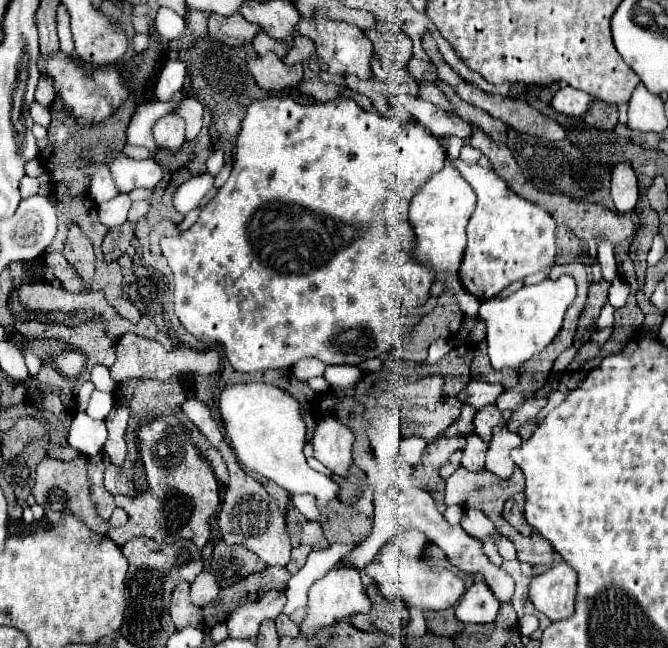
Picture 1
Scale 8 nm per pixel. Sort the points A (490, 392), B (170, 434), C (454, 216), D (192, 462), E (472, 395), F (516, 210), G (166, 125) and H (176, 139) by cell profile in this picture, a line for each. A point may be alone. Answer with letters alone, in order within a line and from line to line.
A E
B D
C
F
G H

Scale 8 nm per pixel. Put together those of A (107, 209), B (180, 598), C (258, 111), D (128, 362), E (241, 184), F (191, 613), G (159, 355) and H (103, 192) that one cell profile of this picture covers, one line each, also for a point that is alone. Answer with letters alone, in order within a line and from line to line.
A
B F
C E
D G
H

